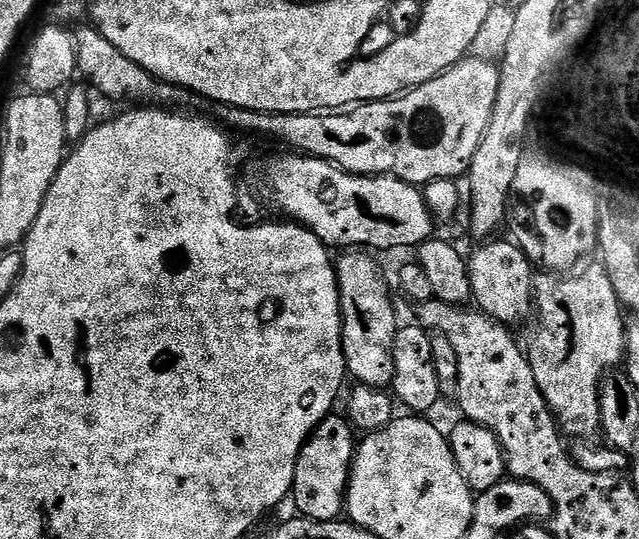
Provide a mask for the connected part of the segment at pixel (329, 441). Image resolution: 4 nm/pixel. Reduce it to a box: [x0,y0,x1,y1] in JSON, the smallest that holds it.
[292,414,356,520]

